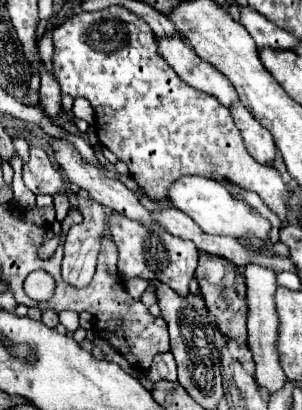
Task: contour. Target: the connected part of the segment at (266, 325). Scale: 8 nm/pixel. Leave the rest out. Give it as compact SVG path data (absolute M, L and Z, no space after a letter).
M248 264L244 270L246 286L248 286L248 346L252 348L256 362L256 382L264 386L268 392L276 392L280 384L284 384L286 376L280 370L276 356L276 312L272 308L272 292L276 290L276 274L268 268L260 268L256 264Z

